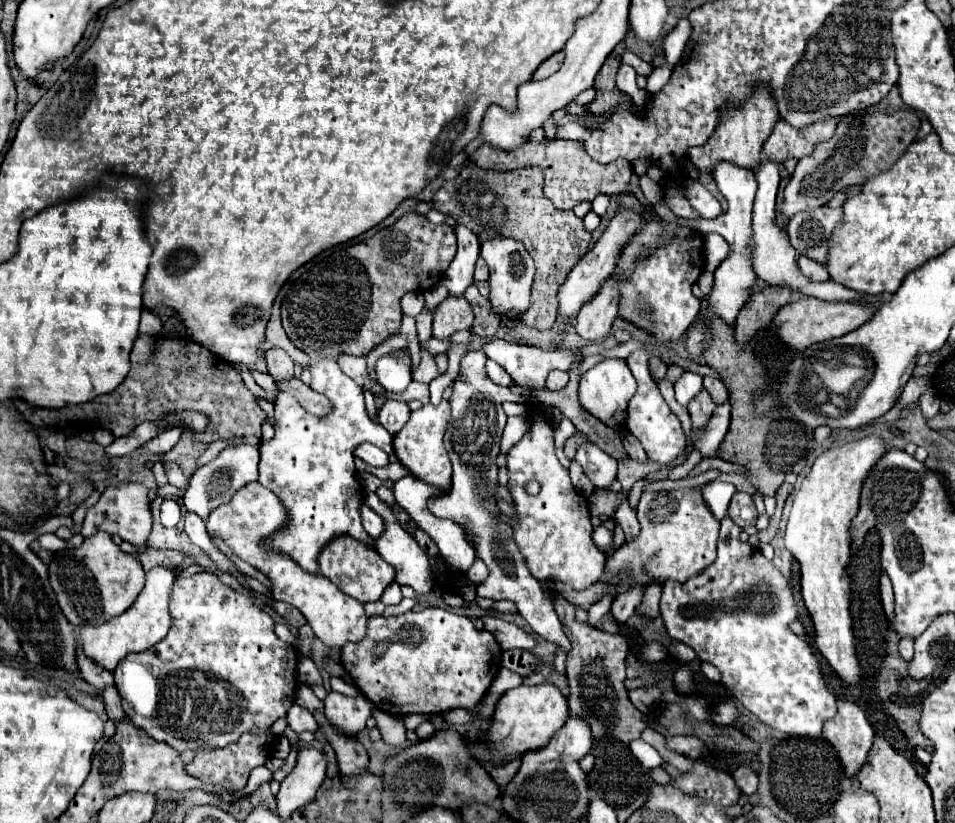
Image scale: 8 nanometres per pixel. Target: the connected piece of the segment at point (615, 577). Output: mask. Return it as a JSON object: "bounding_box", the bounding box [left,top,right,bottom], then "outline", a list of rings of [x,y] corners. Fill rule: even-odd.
{"bounding_box":[554,488,720,610],"outline":[[[682,488],[682,490],[668,490],[668,492],[644,492],[638,504],[638,522],[640,522],[640,536],[632,544],[624,544],[612,552],[606,560],[606,572],[602,580],[594,584],[594,588],[576,592],[554,580],[554,588],[558,594],[564,594],[574,606],[588,610],[594,602],[600,600],[602,594],[608,592],[608,582],[612,594],[618,596],[624,588],[636,584],[650,584],[650,582],[666,582],[666,580],[688,580],[696,572],[704,570],[706,564],[716,560],[716,542],[720,522],[716,522],[714,514],[708,510],[708,504],[702,498],[702,488]]]}

